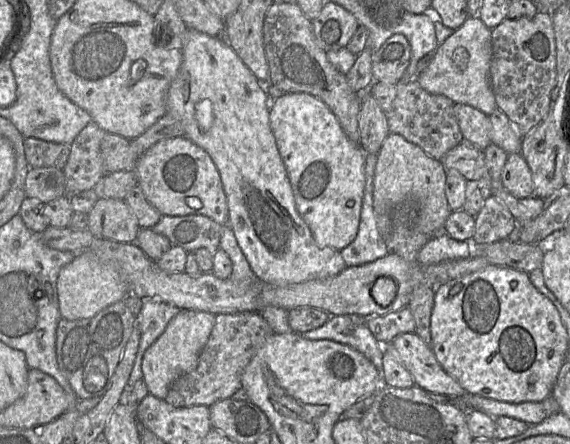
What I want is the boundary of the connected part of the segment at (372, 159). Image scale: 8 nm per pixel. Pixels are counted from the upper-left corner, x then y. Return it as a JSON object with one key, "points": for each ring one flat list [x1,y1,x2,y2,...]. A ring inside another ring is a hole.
{"points":[[365,154,365,188,360,223,355,239,340,251,346,267,361,266,389,254,376,223,373,209,374,173,377,154]]}

